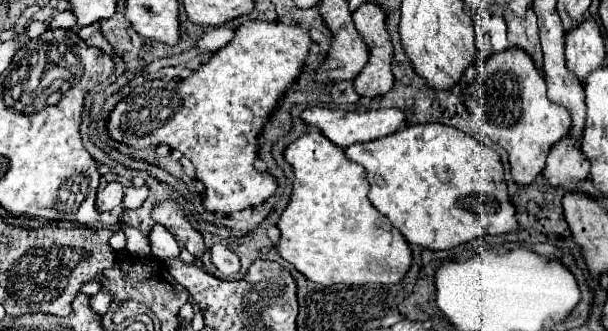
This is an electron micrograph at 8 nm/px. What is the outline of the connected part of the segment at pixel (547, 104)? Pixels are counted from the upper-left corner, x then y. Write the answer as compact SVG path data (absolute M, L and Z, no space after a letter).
M509 47L503 53L491 55L487 65L479 69L475 81L465 87L465 95L467 95L467 111L473 117L473 121L479 123L479 129L487 133L493 143L497 143L509 153L513 183L521 187L531 185L535 177L543 171L545 159L551 147L569 133L569 111L565 111L565 107L561 107L559 103L553 103L547 99L545 79L539 71L533 69L533 63L529 63L529 55L525 55L525 51L517 51L515 47Z

